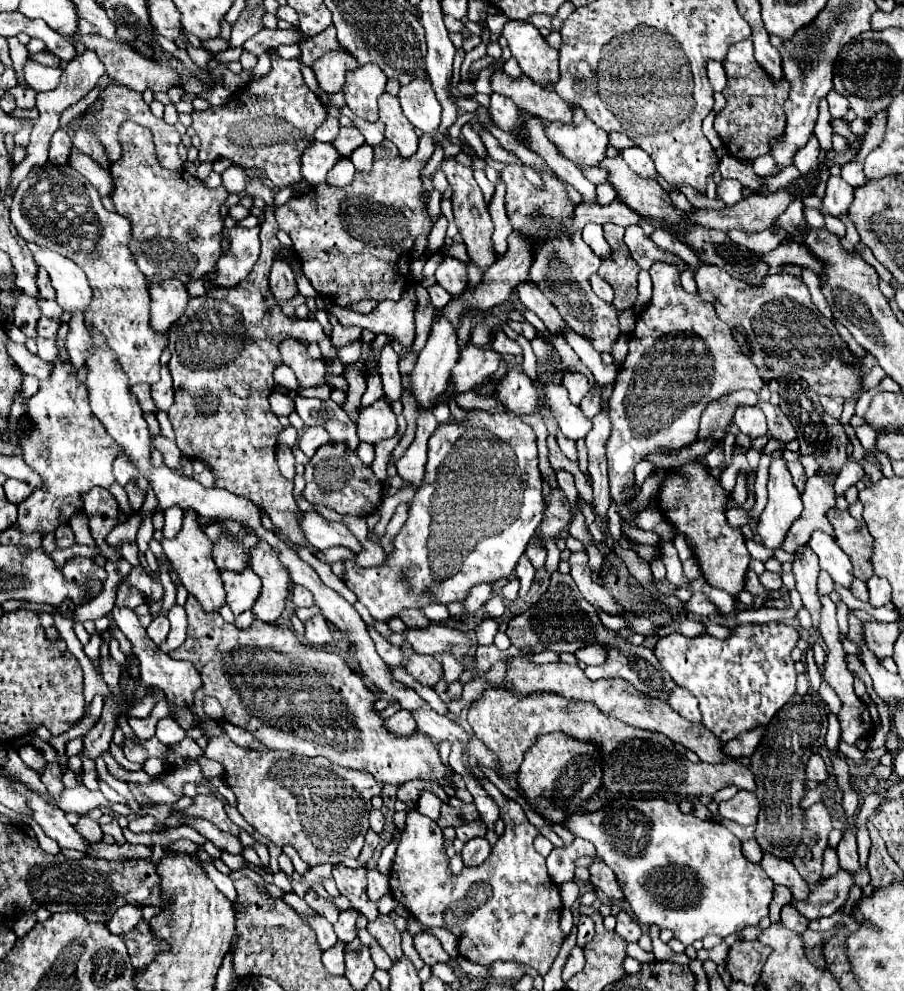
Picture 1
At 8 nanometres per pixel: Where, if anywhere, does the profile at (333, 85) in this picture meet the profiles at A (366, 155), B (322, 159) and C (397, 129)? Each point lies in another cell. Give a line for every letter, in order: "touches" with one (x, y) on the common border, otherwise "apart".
A: apart
B: apart
C: apart

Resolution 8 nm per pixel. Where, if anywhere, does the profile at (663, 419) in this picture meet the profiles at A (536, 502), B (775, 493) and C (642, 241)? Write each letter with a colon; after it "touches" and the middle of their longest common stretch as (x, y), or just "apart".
A: apart
B: apart
C: touches (668, 263)

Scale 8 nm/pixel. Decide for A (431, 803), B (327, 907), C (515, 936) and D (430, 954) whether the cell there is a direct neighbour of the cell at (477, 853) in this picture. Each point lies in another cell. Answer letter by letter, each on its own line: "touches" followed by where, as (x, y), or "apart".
A: apart
B: apart
C: touches (482, 862)
D: apart

